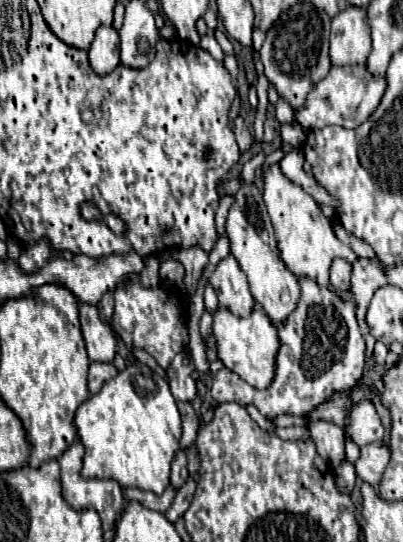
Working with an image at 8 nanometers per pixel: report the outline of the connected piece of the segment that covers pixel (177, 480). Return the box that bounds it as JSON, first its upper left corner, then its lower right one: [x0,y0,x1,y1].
[170,450,188,488]

